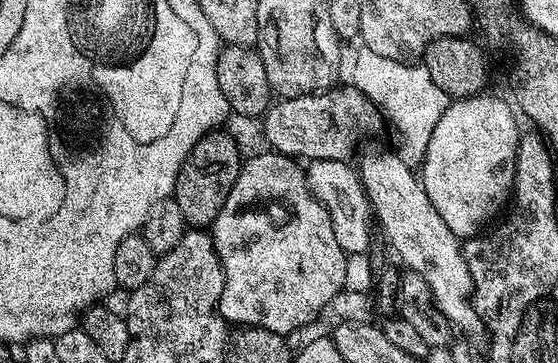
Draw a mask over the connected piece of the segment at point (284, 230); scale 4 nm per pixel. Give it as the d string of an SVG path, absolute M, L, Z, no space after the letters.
M264 151L242 163L241 172L227 194L226 204L211 225L211 235L225 271L219 307L222 318L230 325L256 326L290 334L311 323L324 308L326 311L345 288L347 253L335 239L329 212L313 199L306 169L294 157Z

